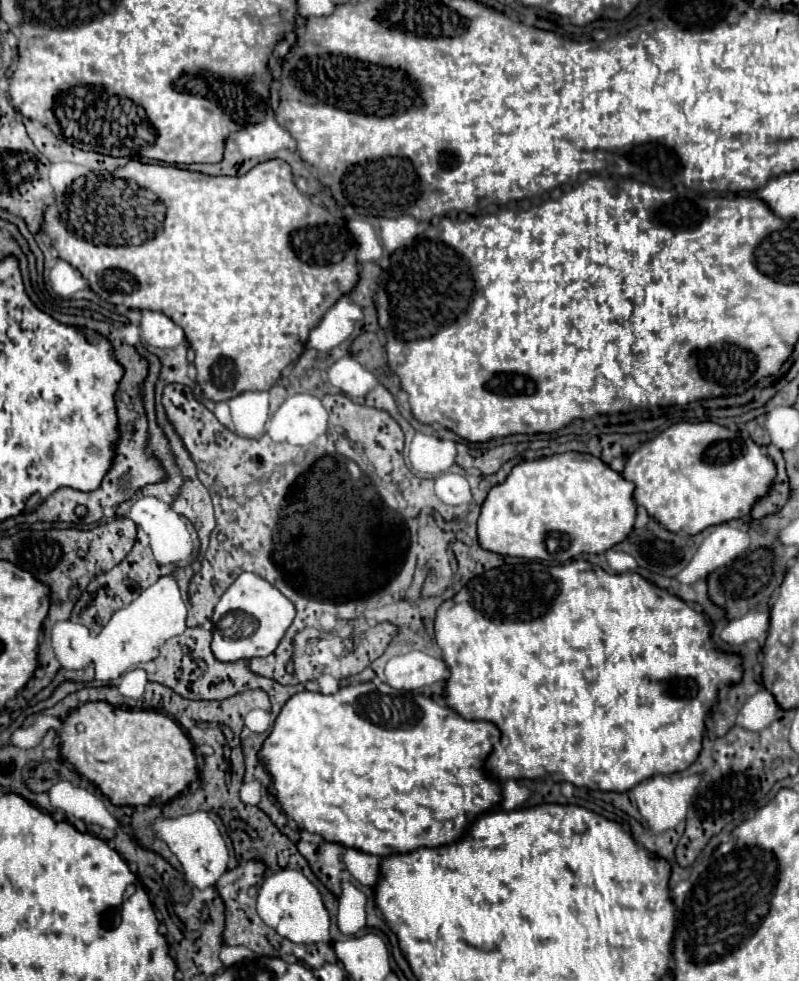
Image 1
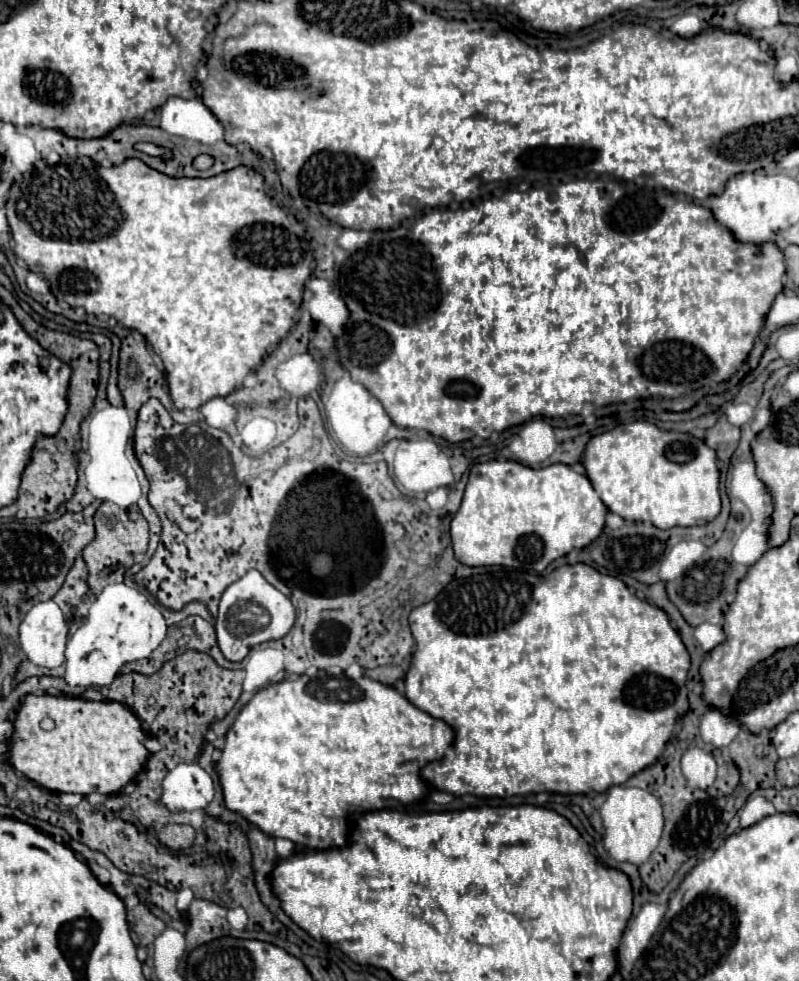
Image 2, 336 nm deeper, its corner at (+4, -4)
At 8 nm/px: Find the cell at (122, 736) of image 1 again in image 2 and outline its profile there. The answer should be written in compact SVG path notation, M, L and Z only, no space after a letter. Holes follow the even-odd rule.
M27 695L15 715L15 743L11 745L13 767L25 777L41 783L55 793L121 793L143 769L149 759L145 731L133 711L115 701L85 701L77 697ZM51 717L55 729L45 731L41 721Z

